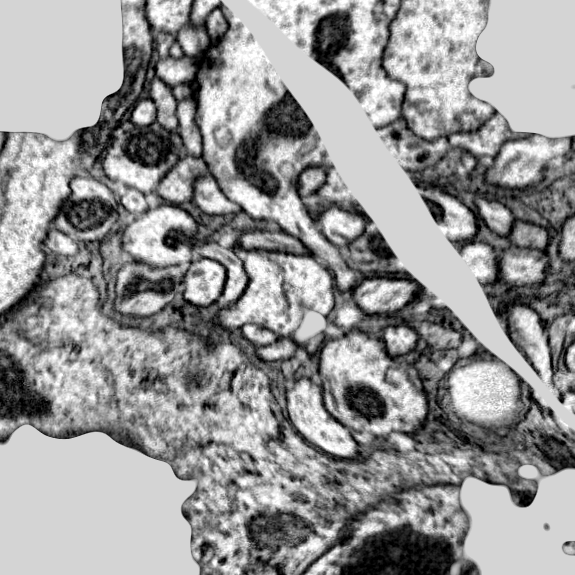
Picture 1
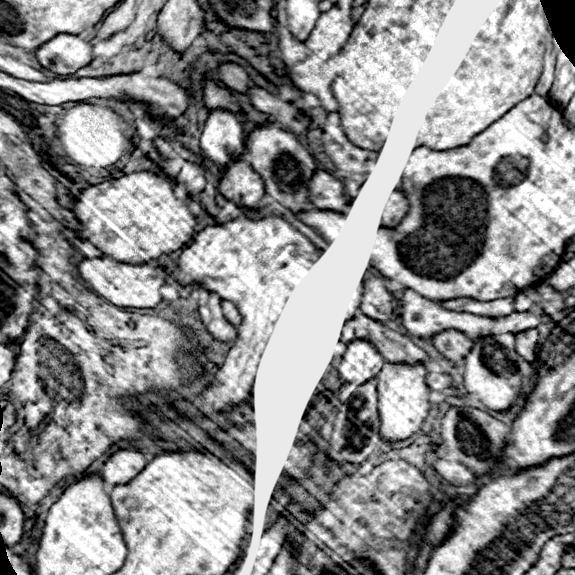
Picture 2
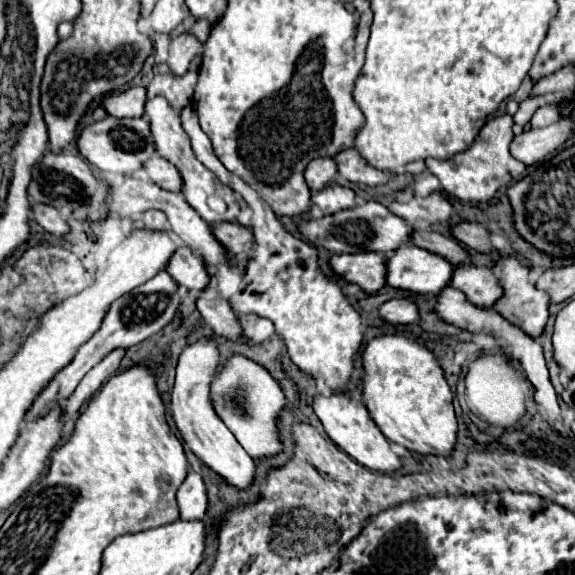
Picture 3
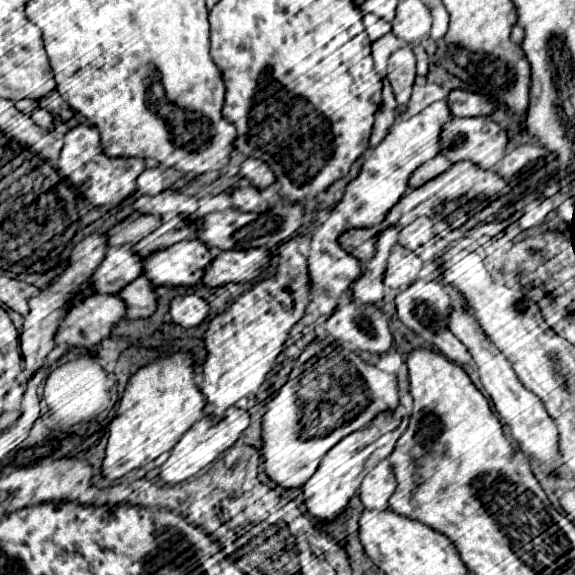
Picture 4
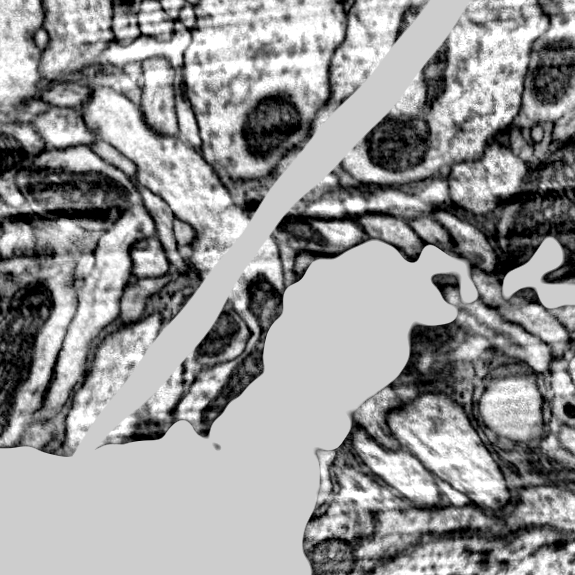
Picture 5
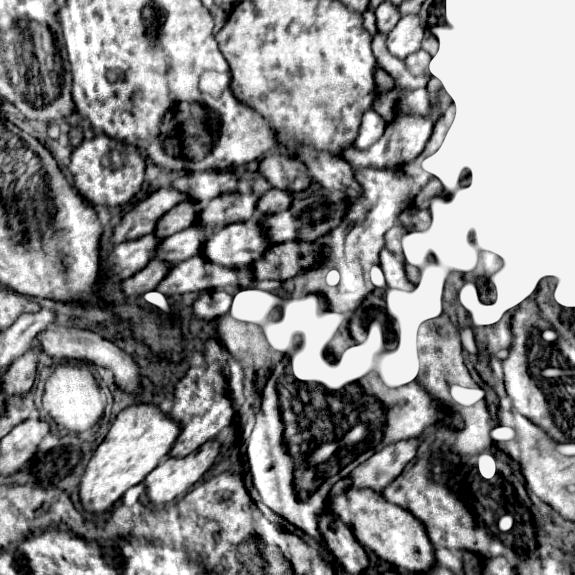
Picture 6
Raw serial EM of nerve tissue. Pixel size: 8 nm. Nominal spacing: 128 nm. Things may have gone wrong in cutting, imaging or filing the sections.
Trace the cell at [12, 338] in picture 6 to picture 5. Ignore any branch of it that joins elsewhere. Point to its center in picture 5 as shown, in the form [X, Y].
[531, 317]

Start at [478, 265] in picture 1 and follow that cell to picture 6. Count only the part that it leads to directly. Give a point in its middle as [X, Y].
[241, 245]

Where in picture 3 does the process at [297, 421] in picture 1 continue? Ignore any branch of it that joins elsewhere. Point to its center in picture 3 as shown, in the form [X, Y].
[347, 424]

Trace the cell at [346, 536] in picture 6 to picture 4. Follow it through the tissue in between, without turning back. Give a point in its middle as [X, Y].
[327, 495]

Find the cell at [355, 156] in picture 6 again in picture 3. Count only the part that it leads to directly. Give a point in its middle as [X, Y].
[184, 48]

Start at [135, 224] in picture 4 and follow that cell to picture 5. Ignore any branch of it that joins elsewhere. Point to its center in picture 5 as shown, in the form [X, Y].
[435, 237]

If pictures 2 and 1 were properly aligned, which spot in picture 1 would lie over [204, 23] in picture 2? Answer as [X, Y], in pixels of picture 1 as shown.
[569, 235]

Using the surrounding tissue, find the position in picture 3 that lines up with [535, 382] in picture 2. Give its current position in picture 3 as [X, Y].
[107, 112]

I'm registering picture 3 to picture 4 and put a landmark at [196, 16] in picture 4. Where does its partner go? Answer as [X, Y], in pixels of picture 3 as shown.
[378, 16]

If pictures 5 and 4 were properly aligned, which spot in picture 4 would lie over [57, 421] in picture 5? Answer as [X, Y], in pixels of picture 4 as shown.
[511, 425]

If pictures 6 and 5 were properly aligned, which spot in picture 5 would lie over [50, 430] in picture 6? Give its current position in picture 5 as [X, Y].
[540, 442]

